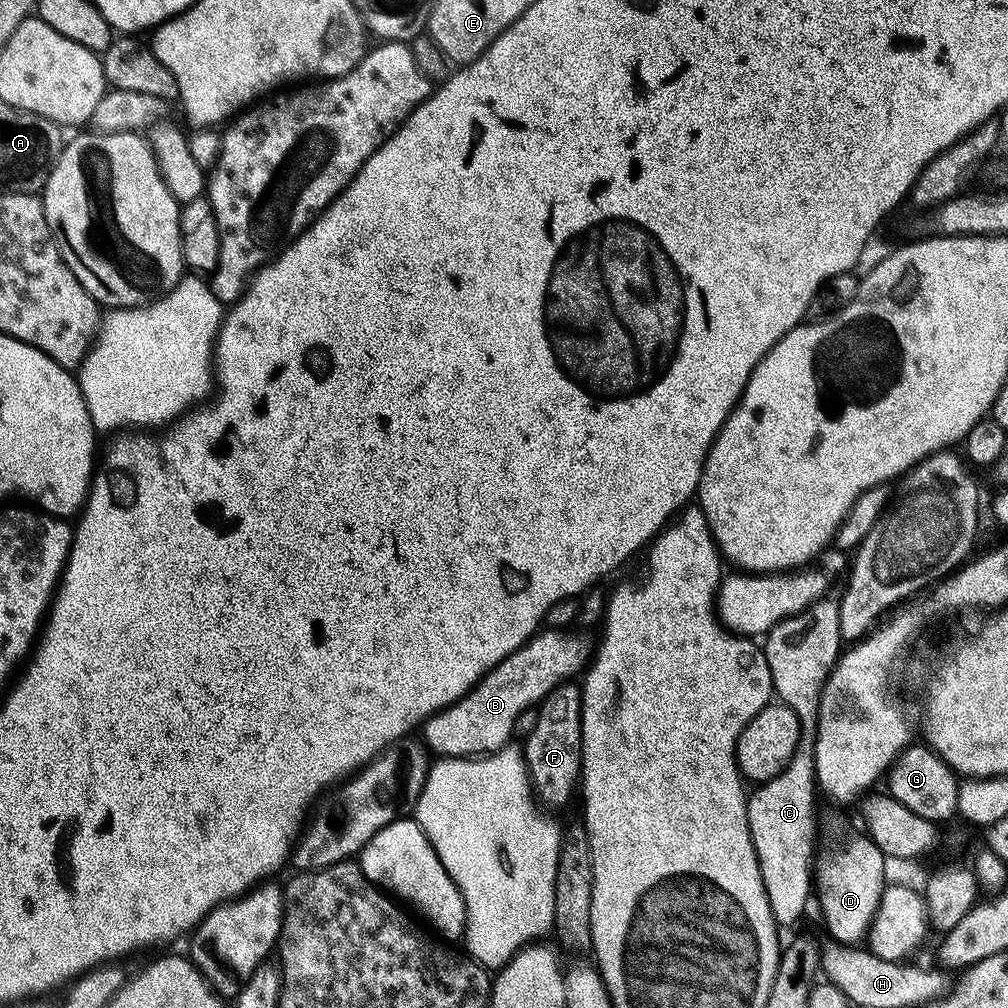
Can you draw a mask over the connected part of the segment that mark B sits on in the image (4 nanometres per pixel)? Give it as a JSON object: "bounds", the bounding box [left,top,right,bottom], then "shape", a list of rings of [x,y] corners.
{"bounds":[422,630,594,758],"shape":[[[541,630],[531,636],[521,648],[514,650],[514,654],[498,662],[498,666],[487,672],[458,702],[425,720],[422,725],[423,743],[440,758],[479,758],[505,747],[511,741],[508,739],[513,739],[518,714],[539,705],[540,701],[546,698],[546,694],[550,694],[550,690],[579,677],[587,669],[594,655],[593,641],[590,642],[586,637],[572,631],[576,630]]]}

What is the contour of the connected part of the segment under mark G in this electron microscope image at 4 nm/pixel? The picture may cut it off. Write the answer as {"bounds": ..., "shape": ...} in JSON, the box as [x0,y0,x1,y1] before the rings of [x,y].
{"bounds":[887,745,960,822],"shape":[[[908,745],[888,769],[887,780],[887,795],[902,802],[902,806],[918,814],[918,818],[943,822],[957,815],[958,786],[960,785],[957,773],[953,772],[952,767],[927,745]]]}

